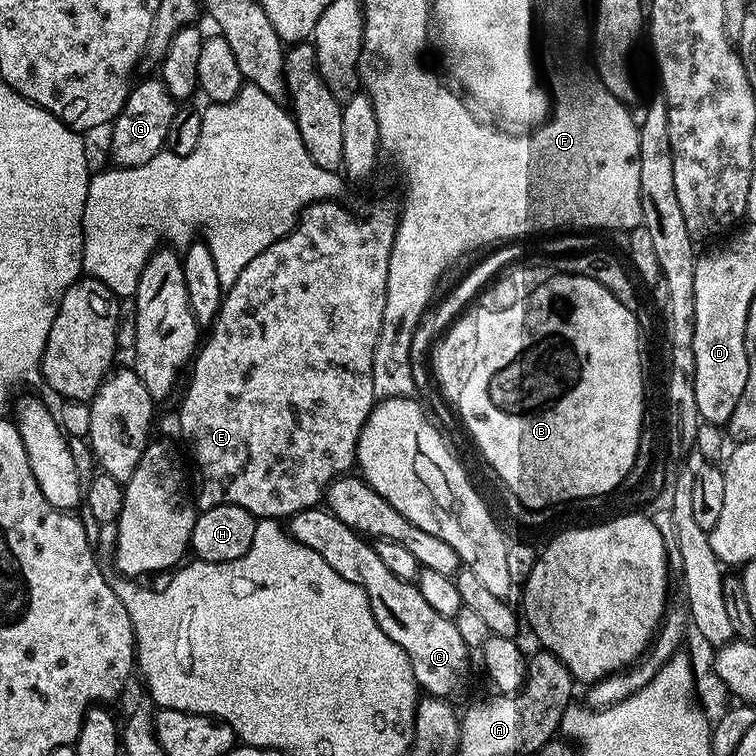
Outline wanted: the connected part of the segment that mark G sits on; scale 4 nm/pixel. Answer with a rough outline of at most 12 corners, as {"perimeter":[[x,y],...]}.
{"perimeter":[[158,78],[133,83],[110,125],[111,163],[165,147],[177,109]]}

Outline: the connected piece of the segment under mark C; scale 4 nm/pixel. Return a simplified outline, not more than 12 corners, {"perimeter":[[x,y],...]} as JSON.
{"perimeter":[[323,507],[287,535],[366,594],[419,691],[452,698],[468,644],[415,583]]}

